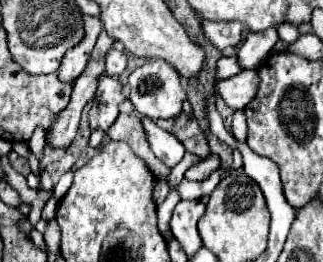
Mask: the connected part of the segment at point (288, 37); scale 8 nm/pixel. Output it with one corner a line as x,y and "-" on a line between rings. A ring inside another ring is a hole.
280,24
278,26
278,36
284,44
294,44
300,36
300,31
292,24

